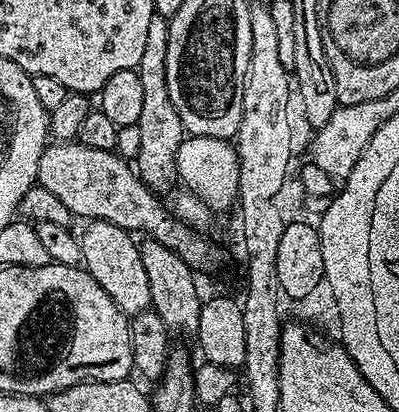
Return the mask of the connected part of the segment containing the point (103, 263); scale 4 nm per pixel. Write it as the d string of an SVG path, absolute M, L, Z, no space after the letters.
M96 219L88 222L81 231L79 244L83 250L82 266L109 293L109 297L123 310L124 315L134 317L151 307L149 276L145 273L145 264L141 261L139 243L128 232L122 231L109 221Z

